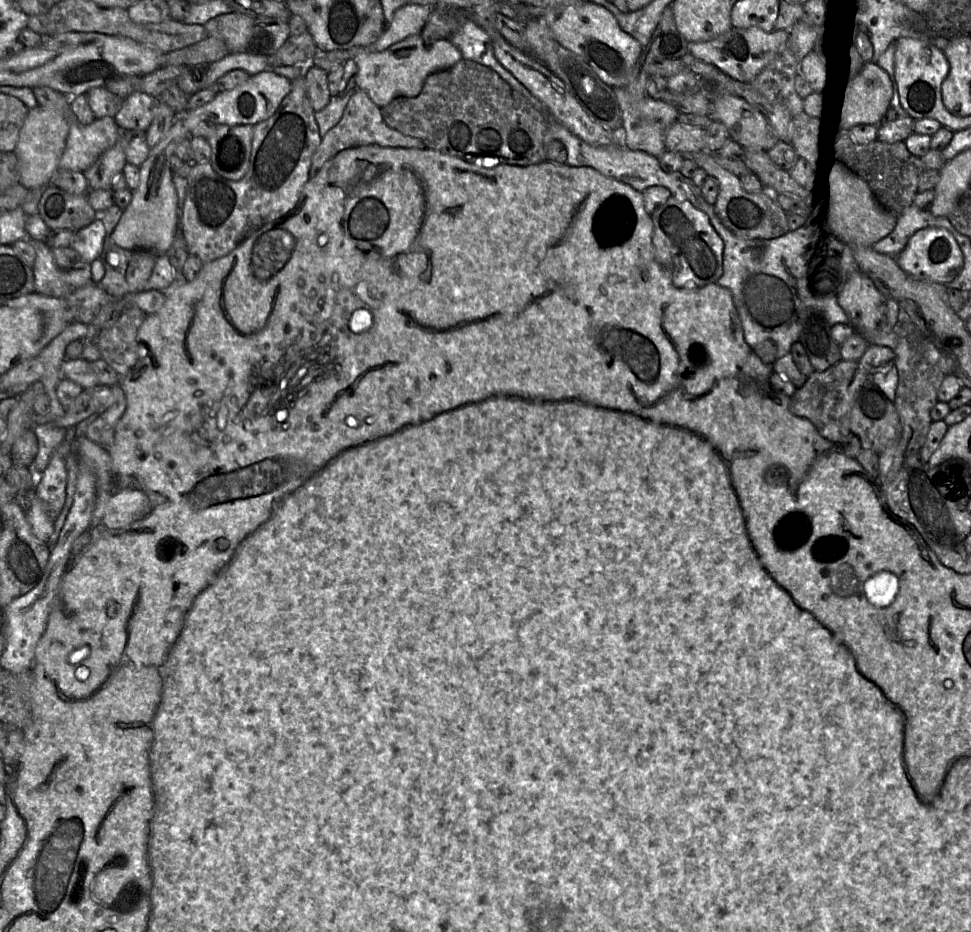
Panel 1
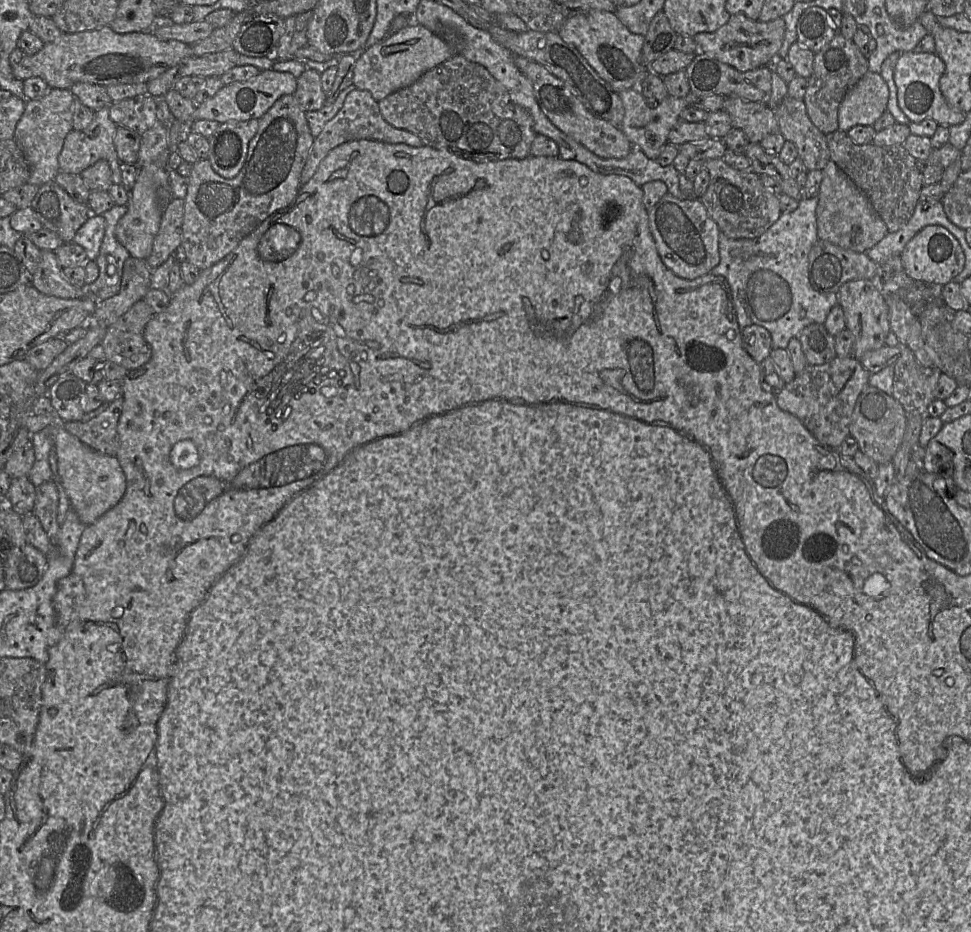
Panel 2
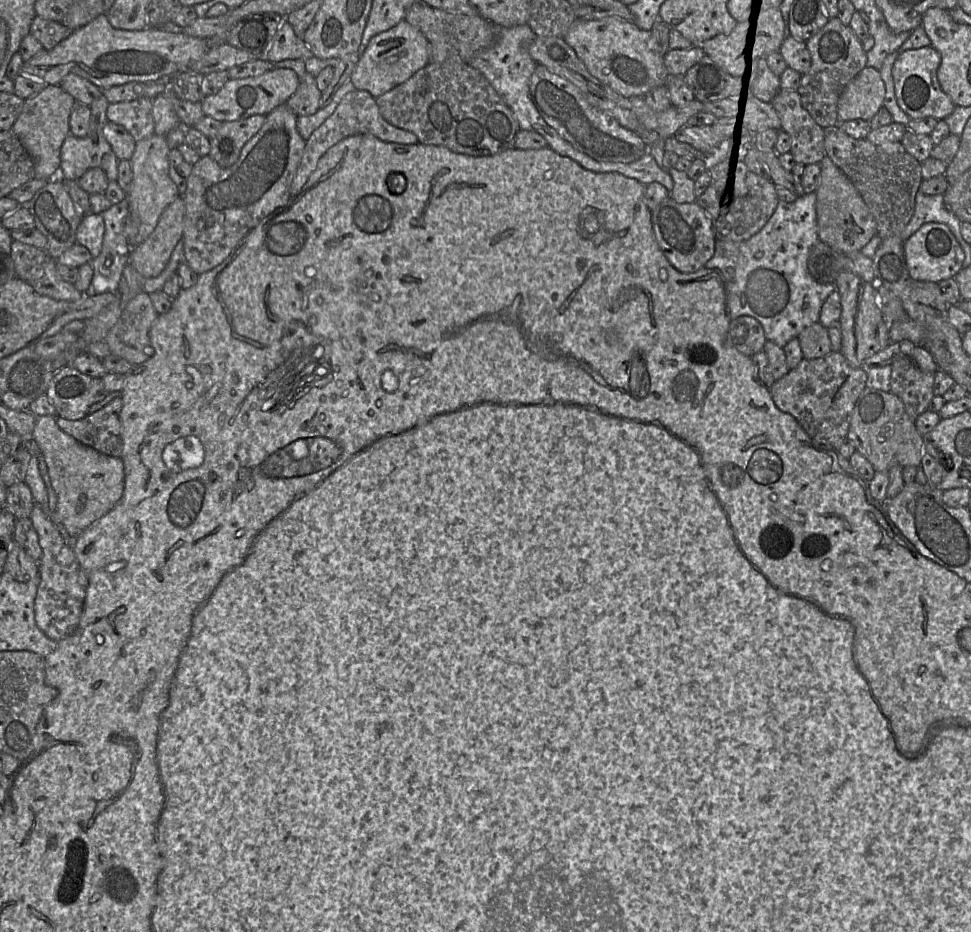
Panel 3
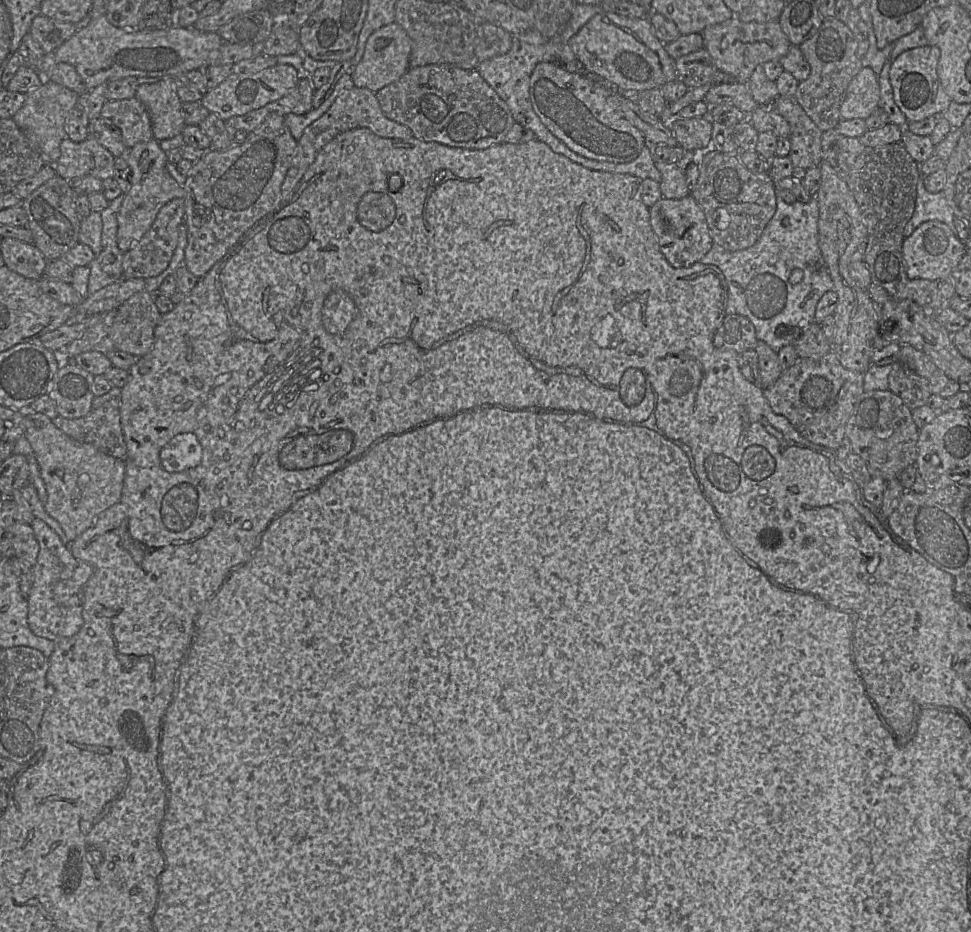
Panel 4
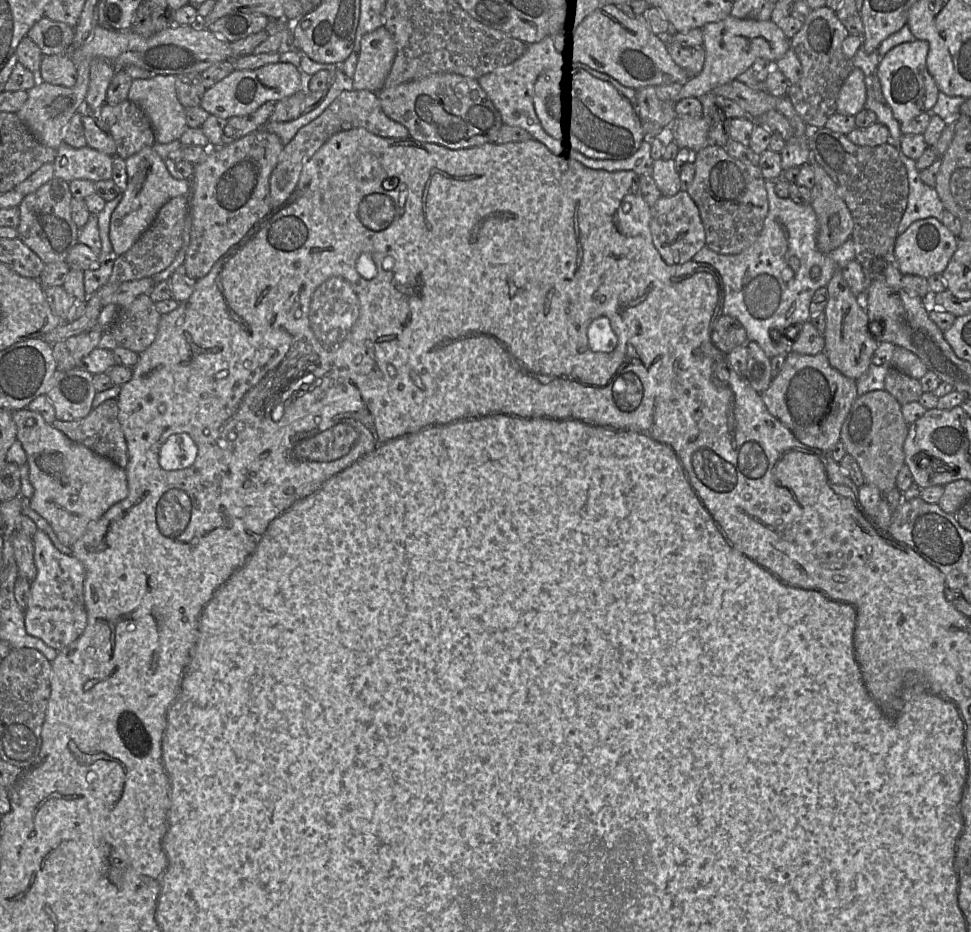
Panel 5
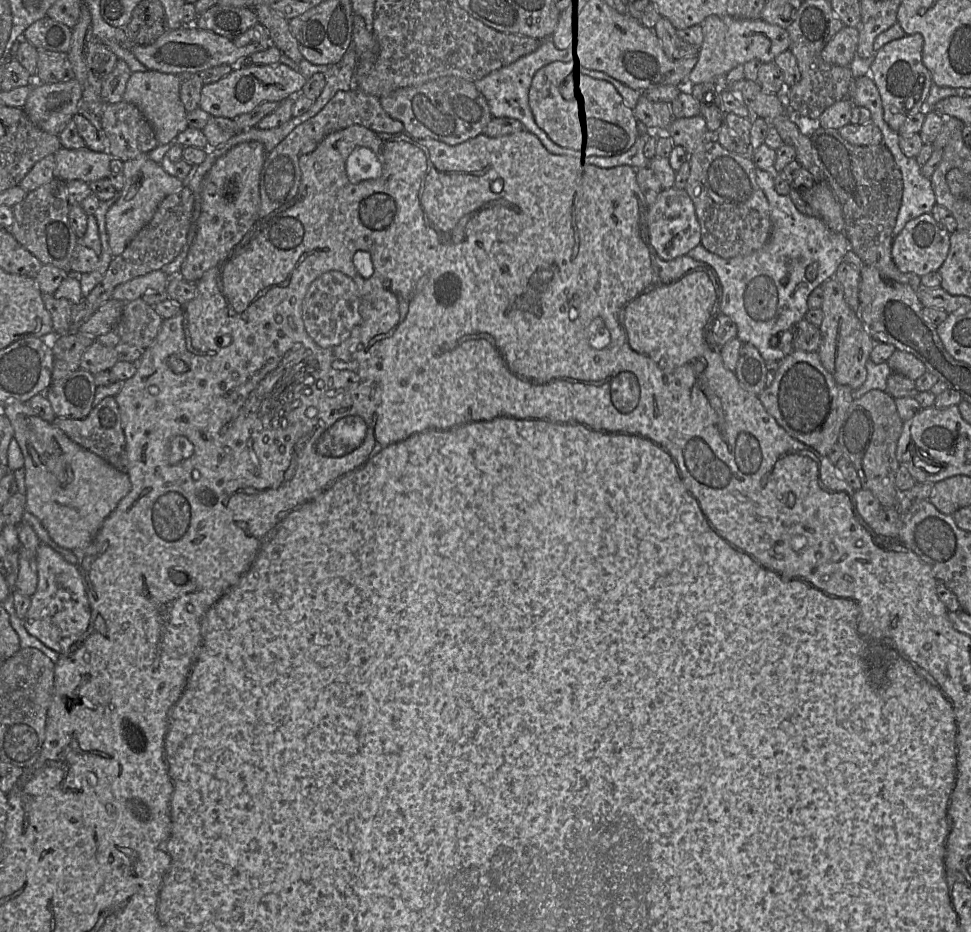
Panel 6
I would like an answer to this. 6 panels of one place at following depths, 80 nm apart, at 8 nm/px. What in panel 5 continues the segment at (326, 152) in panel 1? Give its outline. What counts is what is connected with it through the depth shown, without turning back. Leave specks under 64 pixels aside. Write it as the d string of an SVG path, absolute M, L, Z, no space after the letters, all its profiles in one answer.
M369 90L343 91L317 118L301 127L294 138L284 145L269 179L271 209L281 205L294 192L305 163L334 134L353 128L365 128L371 133L382 137L406 138L407 128L389 118L382 110L378 94Z

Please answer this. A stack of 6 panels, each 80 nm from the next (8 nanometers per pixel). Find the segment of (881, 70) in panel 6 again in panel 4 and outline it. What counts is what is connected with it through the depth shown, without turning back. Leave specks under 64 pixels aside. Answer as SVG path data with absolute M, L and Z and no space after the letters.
M927 44L906 50L892 61L889 80L894 102L909 122L921 121L930 116L941 116L952 101L944 92L937 76L939 58L939 49Z

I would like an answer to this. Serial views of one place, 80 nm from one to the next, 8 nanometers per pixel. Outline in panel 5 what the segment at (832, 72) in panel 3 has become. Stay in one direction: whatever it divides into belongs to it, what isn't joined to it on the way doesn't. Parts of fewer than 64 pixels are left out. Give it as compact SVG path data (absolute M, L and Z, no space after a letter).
M827 5L812 9L802 28L790 39L790 46L795 51L802 65L802 75L797 83L790 84L787 97L790 99L797 113L811 129L824 128L828 118L836 112L836 102L842 85L850 75L854 66L851 59L843 53L843 41L849 32Z

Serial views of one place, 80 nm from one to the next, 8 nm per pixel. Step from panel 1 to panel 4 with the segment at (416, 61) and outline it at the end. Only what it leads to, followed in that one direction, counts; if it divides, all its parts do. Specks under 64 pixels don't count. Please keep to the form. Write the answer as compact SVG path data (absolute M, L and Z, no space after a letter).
M394 22L379 28L369 36L363 56L352 70L354 86L376 93L395 82L409 70L410 53L411 40L399 24Z

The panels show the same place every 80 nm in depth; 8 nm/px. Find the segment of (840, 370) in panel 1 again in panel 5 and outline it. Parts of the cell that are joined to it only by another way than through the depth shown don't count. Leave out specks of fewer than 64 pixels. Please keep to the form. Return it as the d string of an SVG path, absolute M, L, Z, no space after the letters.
M790 352L783 368L761 393L771 415L781 421L803 444L831 451L840 441L842 425L859 397L856 380L844 376L829 363L825 352L805 355Z

